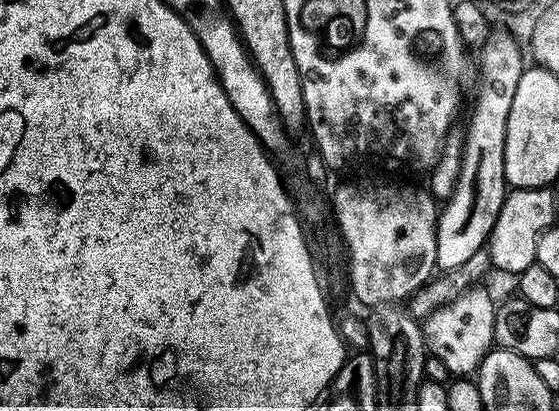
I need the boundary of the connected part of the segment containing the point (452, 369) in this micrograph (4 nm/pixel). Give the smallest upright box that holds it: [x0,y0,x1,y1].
[423,290,496,376]

